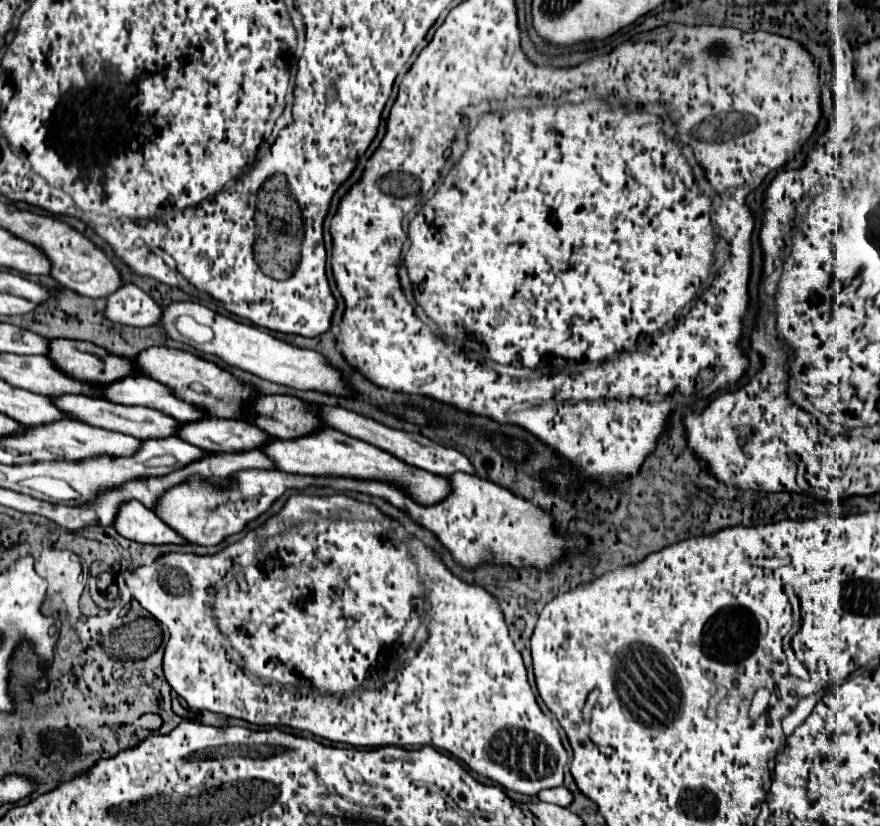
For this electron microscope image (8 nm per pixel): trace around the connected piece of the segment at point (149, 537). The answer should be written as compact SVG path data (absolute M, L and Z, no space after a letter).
M126 500L120 504L114 528L120 536L140 542L140 544L182 544L184 538L178 536L168 524L164 524L152 510L144 508L138 500Z

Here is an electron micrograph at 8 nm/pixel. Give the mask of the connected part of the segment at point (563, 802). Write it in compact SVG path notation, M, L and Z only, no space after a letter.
M560 786L560 788L550 788L550 790L540 792L538 794L538 800L550 802L550 804L556 804L556 806L570 806L572 794L564 786Z

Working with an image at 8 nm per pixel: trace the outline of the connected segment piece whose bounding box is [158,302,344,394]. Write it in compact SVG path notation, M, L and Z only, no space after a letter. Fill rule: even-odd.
M172 302L168 306L162 308L162 318L160 318L160 328L164 330L164 334L172 340L178 340L178 342L184 342L192 348L196 348L198 352L202 354L212 354L212 356L218 356L220 360L224 360L228 366L236 366L240 370L246 370L246 372L252 372L264 380L270 380L270 382L276 382L276 384L284 384L284 386L292 386L292 388L298 388L298 390L322 390L322 392L342 392L344 388L344 382L340 380L340 372L336 372L326 360L324 356L320 356L318 352L314 350L302 350L302 348L296 348L292 344L286 344L274 336L270 336L268 332L264 330L258 330L254 326L248 326L248 324L242 324L242 322L236 322L228 316L222 316L222 314L216 314L214 310L198 304L198 302ZM180 314L188 314L192 316L196 322L200 324L206 324L212 328L214 332L214 338L210 342L204 342L204 344L196 344L184 336L180 336L174 328L174 318L180 316Z

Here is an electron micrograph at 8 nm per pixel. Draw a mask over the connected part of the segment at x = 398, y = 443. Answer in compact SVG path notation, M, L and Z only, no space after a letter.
M318 406L318 412L320 412L318 418L320 418L326 426L336 428L336 430L348 434L348 436L360 438L360 440L364 440L364 442L368 442L368 444L374 444L374 446L378 446L378 448L382 448L382 450L394 454L396 458L400 458L400 460L404 460L404 462L408 462L408 464L412 464L412 466L416 466L416 468L422 468L422 470L428 470L428 472L440 474L440 476L450 476L452 472L460 472L460 470L464 470L464 472L468 472L468 474L474 474L474 470L470 468L472 464L468 462L468 458L466 458L464 454L460 454L460 452L454 450L454 448L444 448L444 446L440 446L440 444L428 440L428 438L422 436L422 434L392 430L392 428L388 428L388 426L384 426L384 424L378 424L378 422L372 420L372 418L360 416L360 414L352 412L352 410L340 408L340 406Z

